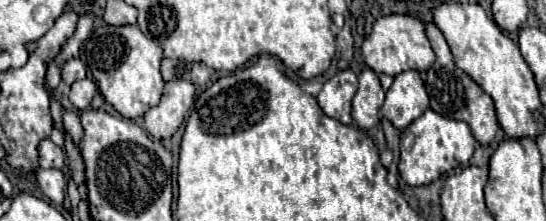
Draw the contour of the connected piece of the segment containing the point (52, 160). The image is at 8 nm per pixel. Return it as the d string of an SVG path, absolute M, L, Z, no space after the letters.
M44 138L38 144L38 156L42 168L62 168L64 166L64 150L58 148L50 138Z

